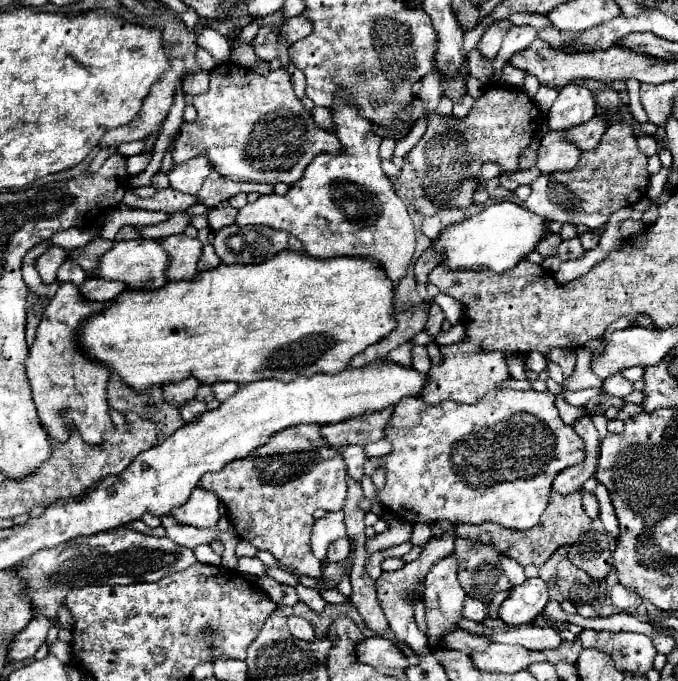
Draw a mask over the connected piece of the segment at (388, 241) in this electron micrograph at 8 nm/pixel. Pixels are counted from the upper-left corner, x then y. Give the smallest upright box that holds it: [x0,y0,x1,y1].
[236,90,416,284]

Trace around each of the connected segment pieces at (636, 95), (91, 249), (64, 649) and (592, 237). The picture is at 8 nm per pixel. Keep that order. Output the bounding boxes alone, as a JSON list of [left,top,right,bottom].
[[626,80,646,122],[68,238,114,276],[50,642,70,664],[580,230,600,250]]

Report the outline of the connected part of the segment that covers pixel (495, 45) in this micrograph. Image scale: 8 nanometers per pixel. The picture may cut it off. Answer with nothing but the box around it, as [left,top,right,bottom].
[480,20,510,58]

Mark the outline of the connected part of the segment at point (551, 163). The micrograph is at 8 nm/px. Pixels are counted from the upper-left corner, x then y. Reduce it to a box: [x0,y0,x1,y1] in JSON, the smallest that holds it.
[536,130,580,174]

